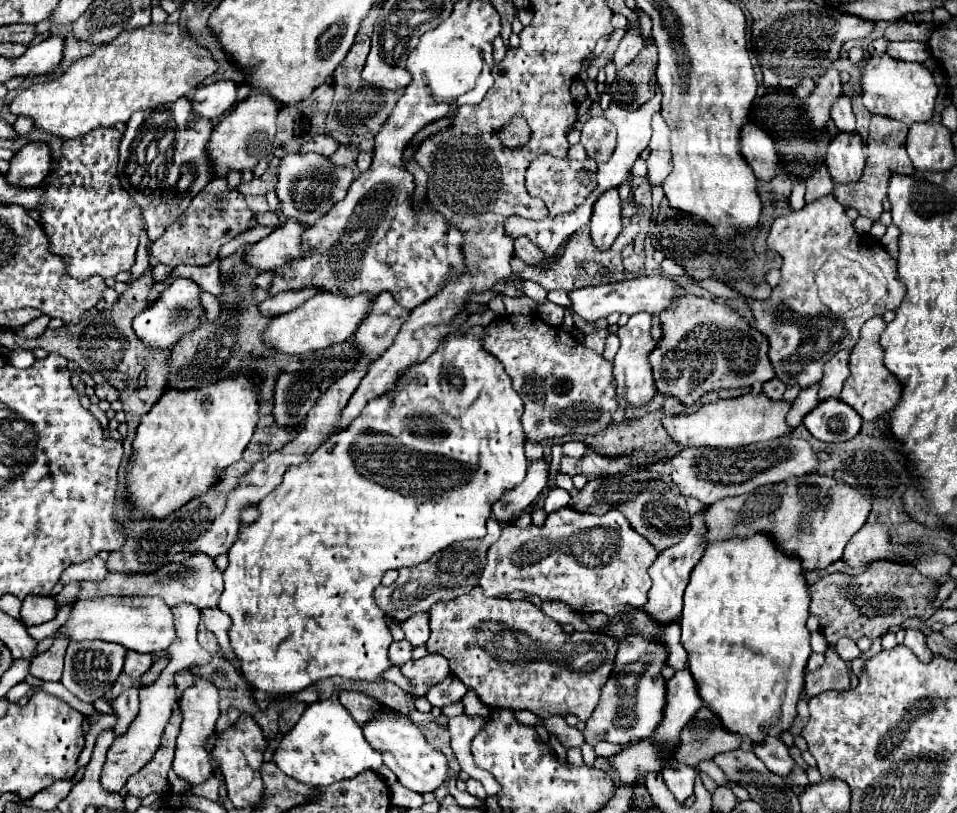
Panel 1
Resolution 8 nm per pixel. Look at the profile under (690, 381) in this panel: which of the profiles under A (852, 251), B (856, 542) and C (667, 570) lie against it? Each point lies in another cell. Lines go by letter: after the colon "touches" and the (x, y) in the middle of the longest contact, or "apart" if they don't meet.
A: touches (768, 347)
B: apart
C: apart

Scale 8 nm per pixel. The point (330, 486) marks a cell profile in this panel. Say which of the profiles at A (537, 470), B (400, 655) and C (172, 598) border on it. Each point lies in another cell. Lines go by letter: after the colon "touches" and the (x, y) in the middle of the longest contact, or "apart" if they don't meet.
A: touches (510, 490)
B: touches (387, 654)
C: touches (223, 589)

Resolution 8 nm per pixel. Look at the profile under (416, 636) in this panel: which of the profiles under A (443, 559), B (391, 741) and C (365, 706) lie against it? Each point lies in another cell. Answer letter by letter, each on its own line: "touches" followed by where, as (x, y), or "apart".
A: touches (414, 615)
B: apart
C: apart

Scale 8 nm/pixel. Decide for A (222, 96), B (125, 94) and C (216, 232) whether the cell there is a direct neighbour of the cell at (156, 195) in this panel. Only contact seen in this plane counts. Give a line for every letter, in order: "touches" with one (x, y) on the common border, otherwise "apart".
A: touches (193, 114)
B: touches (154, 107)
C: touches (183, 213)

